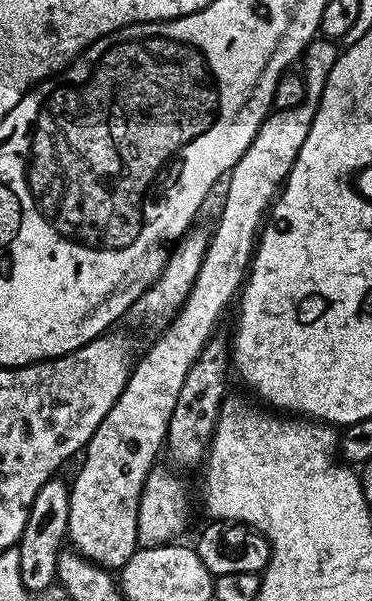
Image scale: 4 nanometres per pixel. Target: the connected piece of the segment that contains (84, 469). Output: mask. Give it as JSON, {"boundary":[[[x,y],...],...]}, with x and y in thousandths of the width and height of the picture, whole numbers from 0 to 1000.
{"boundary":[[[866,58],[825,73],[815,83],[815,148],[825,163],[806,175],[782,175],[774,181],[742,180],[720,188],[691,225],[680,225],[680,238],[637,265],[637,271],[605,296],[610,323],[599,328],[599,349],[589,354],[589,369],[578,374],[578,389],[565,389],[551,418],[551,431],[540,431],[540,444],[530,451],[530,464],[497,504],[478,521],[435,542],[438,556],[395,581],[395,589],[376,601],[360,602],[347,631],[304,677],[293,677],[293,691],[272,697],[272,710],[250,717],[250,730],[239,730],[223,775],[202,787],[202,802],[188,802],[191,829],[185,830],[185,877],[180,892],[188,905],[212,920],[234,927],[255,940],[290,950],[320,950],[366,917],[374,907],[374,832],[384,822],[384,807],[406,787],[417,767],[444,747],[454,697],[465,691],[465,677],[476,677],[476,657],[487,657],[487,642],[497,637],[497,624],[508,624],[508,611],[540,591],[551,571],[581,552],[578,539],[610,506],[634,499],[648,476],[675,446],[675,429],[685,419],[691,396],[702,388],[707,361],[726,349],[755,309],[769,303],[798,258],[809,251],[809,238],[820,238],[820,225],[831,225],[831,211],[847,196],[863,158],[874,151],[874,138],[884,118],[895,118],[895,105],[906,105],[917,82],[898,67]]]}

